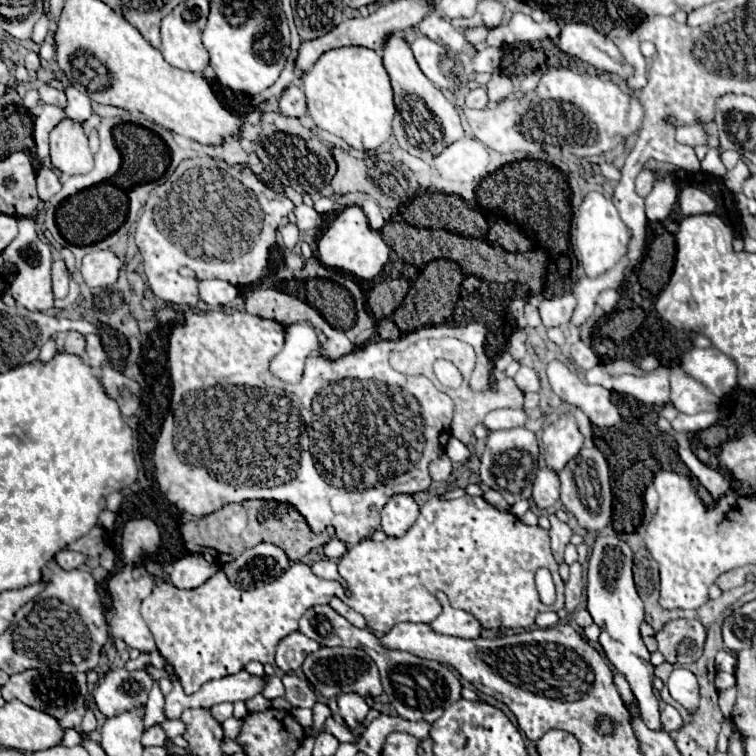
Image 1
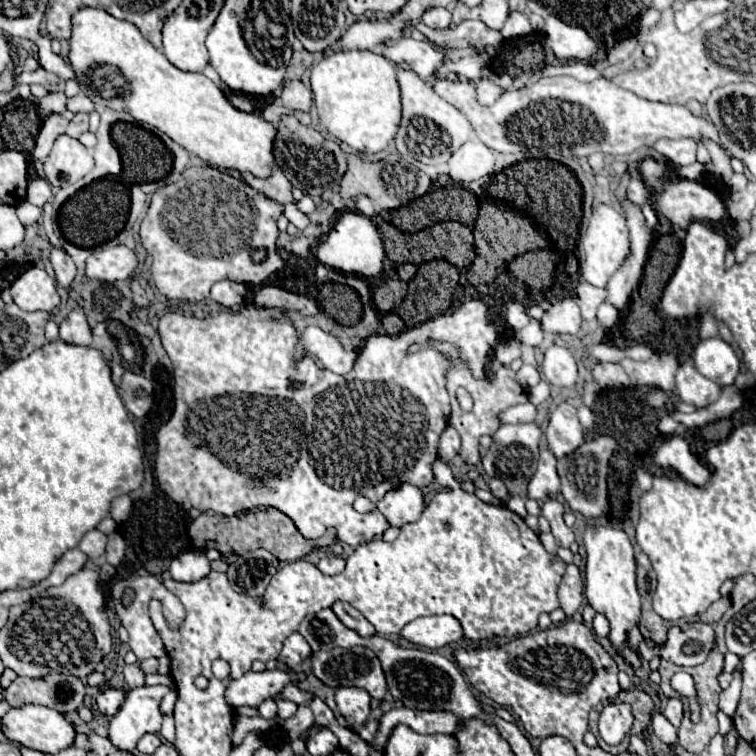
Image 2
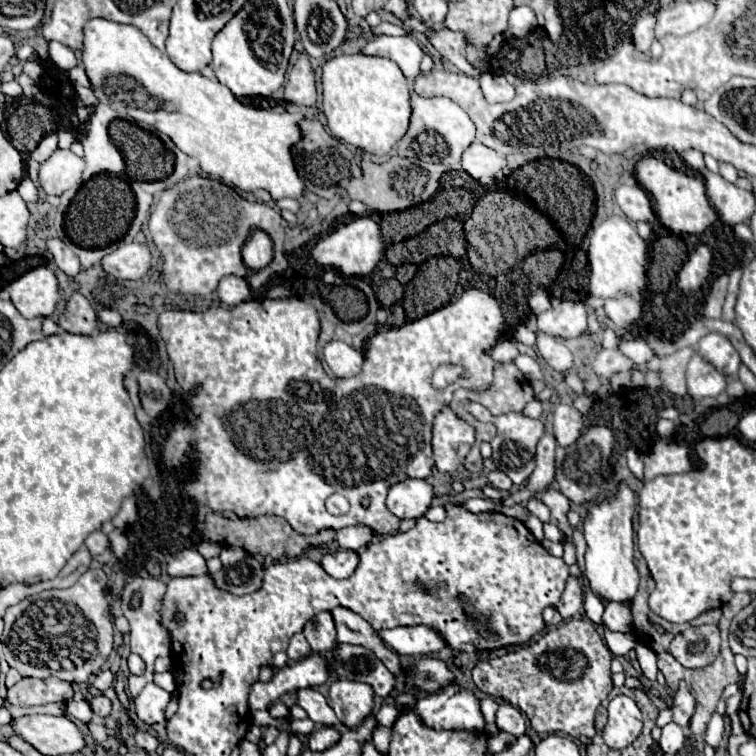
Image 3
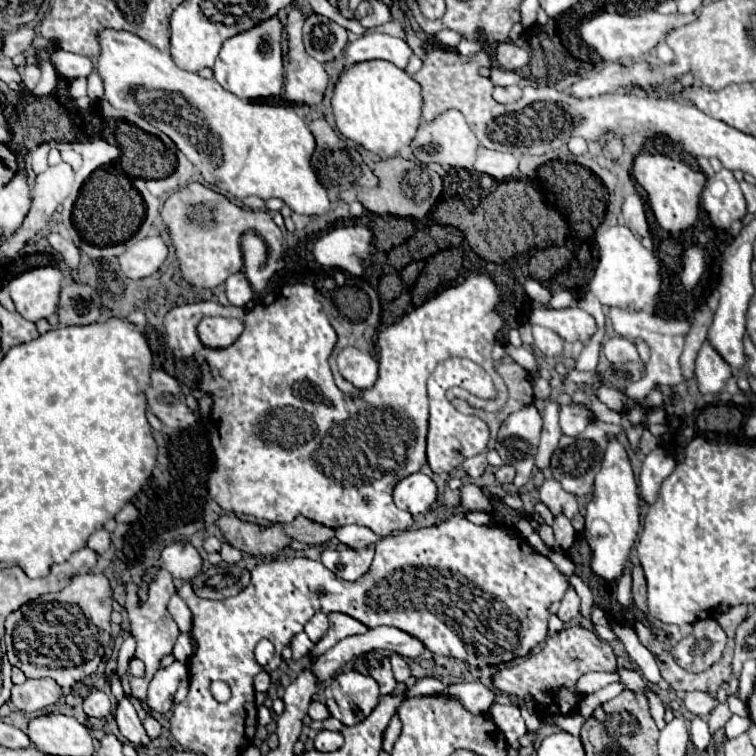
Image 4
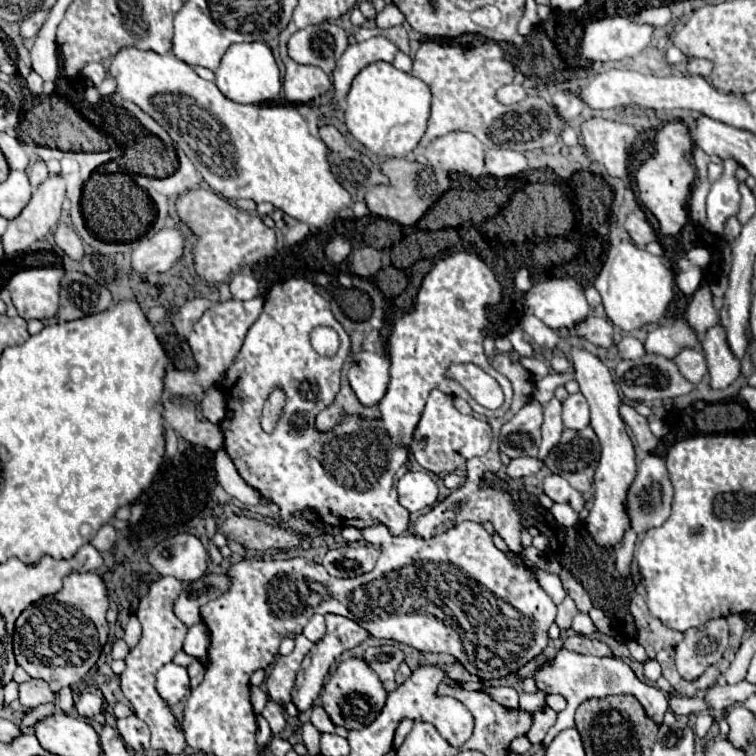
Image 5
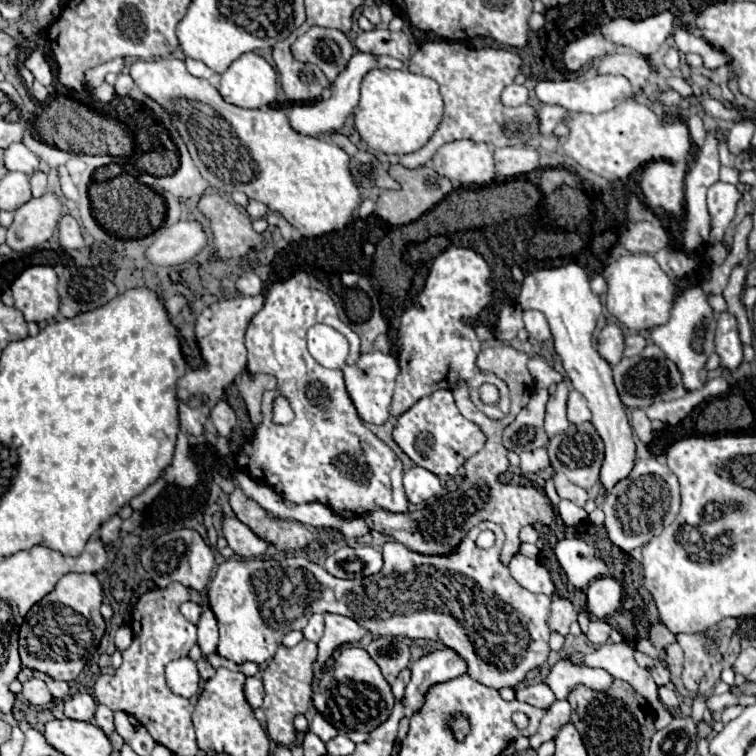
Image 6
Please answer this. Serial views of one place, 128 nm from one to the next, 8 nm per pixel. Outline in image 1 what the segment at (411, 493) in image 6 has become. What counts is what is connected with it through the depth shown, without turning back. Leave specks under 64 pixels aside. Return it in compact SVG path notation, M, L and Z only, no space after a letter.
M396 494L382 510L382 530L388 536L404 536L418 518L418 504L412 494Z

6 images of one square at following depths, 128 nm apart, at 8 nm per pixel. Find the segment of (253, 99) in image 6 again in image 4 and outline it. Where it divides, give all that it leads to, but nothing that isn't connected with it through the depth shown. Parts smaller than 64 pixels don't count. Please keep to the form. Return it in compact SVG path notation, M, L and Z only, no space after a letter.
M272 18L252 28L252 32L242 32L240 36L232 36L232 40L226 40L212 68L216 82L224 90L236 94L242 100L278 96L284 84L280 34L282 34L282 22L278 18Z

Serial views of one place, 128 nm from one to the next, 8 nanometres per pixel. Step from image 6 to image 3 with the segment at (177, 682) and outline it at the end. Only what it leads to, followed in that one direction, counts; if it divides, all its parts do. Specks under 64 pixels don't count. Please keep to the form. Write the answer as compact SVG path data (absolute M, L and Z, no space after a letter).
M150 682L150 684L146 684L146 688L134 700L136 716L146 724L162 722L168 702L170 702L170 694L164 688Z

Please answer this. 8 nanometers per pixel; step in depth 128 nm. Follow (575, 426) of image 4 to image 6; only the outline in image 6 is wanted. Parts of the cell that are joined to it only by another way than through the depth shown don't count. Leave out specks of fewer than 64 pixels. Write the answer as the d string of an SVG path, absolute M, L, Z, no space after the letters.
M570 390L570 398L568 398L568 420L572 424L584 424L592 418L592 412L588 408L588 402L584 400L584 396L580 396L580 392Z

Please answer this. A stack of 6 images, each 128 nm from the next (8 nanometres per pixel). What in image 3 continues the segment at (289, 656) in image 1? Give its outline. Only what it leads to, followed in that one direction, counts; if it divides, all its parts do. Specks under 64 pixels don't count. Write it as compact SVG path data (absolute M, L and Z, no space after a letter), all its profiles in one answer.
M294 634L290 638L290 646L286 650L286 654L290 656L290 660L300 660L306 658L310 654L310 644L306 642L306 638L302 634Z

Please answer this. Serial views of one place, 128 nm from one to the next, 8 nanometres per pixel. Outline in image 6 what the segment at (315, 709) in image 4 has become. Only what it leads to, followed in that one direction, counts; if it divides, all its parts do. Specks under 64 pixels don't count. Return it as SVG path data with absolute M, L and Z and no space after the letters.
M320 714L314 716L314 720L312 720L312 724L310 724L310 730L312 730L322 742L328 742L328 740L332 740L332 738L338 734L338 730L336 730L332 724L328 724Z

